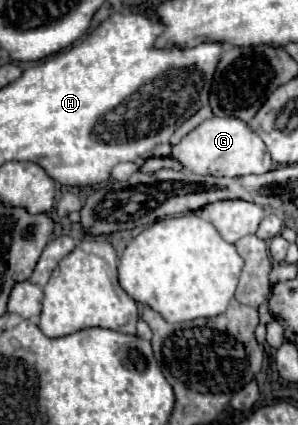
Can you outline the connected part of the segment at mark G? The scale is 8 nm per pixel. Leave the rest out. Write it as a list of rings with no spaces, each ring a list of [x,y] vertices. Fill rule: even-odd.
[[[214,116],[194,128],[180,144],[172,146],[170,152],[186,170],[210,176],[244,176],[244,174],[266,174],[272,168],[272,158],[262,138],[252,132],[247,123],[234,116]]]

